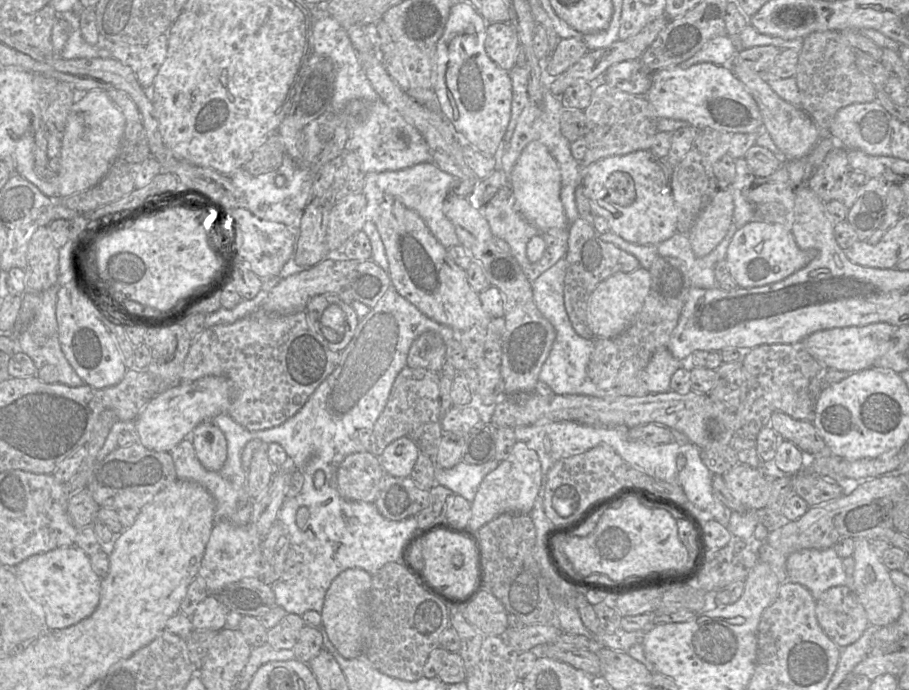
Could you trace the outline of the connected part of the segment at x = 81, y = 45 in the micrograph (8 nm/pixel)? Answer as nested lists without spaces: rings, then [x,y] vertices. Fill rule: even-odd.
[[[78,10],[68,11],[58,15],[64,17],[70,26],[69,37],[63,50],[59,54],[60,57],[64,59],[78,59],[110,56],[102,44],[91,45],[84,40],[80,30]]]

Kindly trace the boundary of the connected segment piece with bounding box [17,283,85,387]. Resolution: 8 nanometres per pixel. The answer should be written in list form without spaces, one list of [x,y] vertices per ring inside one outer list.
[[[58,283],[42,292],[25,292],[22,298],[22,306],[33,308],[35,319],[30,326],[18,335],[18,349],[27,354],[39,370],[49,364],[54,365],[59,373],[59,383],[70,387],[79,387],[85,385],[84,381],[78,376],[60,346],[58,338],[58,324],[56,318],[57,293],[60,289]]]

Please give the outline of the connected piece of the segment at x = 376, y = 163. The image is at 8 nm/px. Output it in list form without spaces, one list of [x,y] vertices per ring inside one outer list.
[[[381,100],[372,104],[353,101],[342,115],[349,131],[345,151],[356,154],[364,173],[401,170],[430,160],[430,149],[418,129]]]

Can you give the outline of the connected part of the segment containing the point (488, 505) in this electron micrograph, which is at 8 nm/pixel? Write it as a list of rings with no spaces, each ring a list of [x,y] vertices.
[[[517,441],[511,454],[482,480],[471,502],[471,518],[468,526],[478,531],[482,526],[504,513],[529,514],[542,484],[541,463],[538,454]]]

